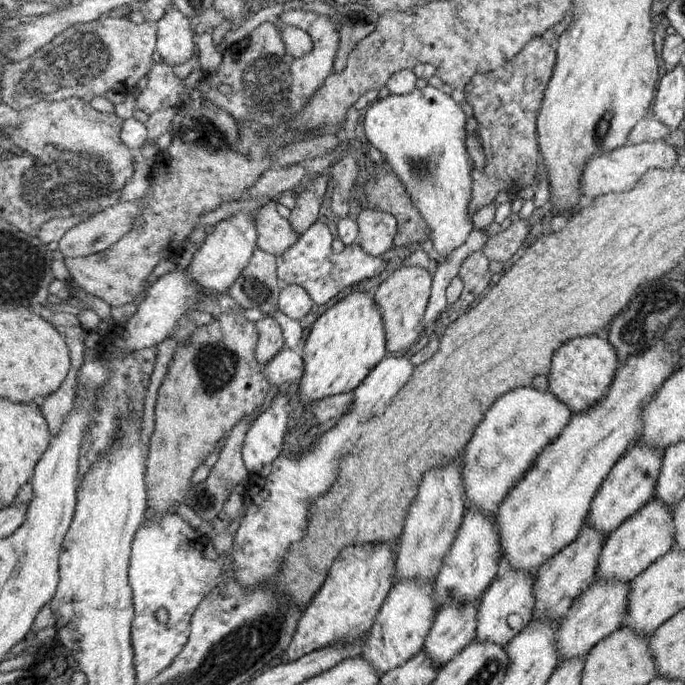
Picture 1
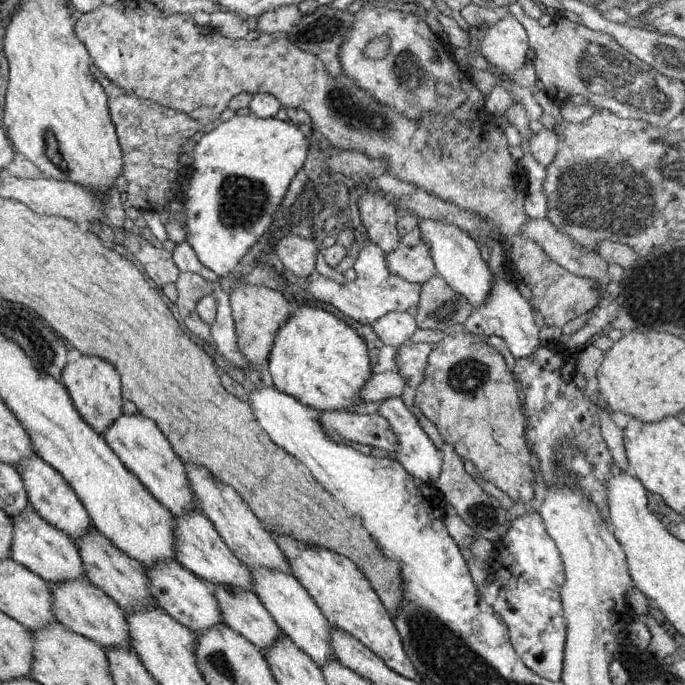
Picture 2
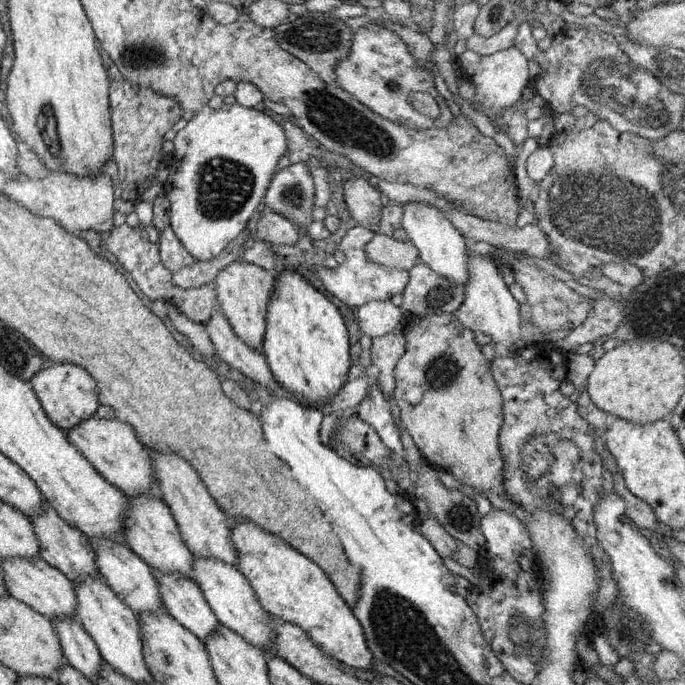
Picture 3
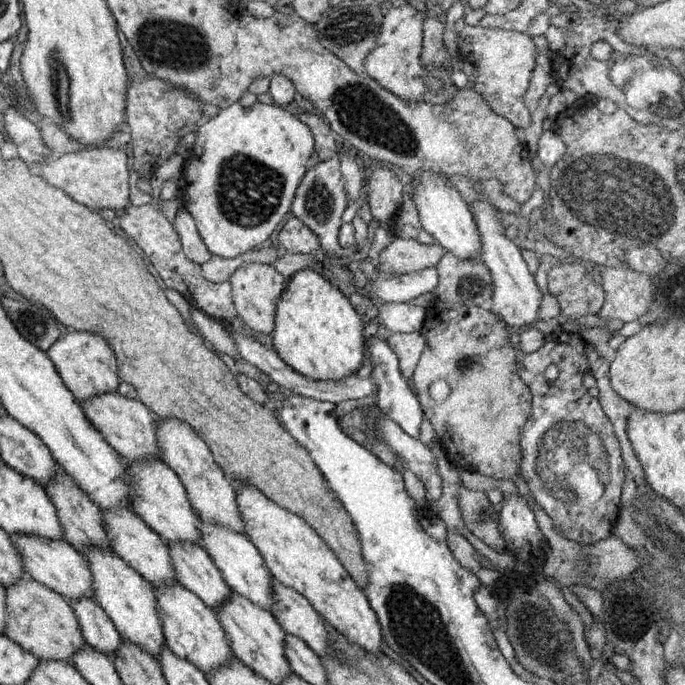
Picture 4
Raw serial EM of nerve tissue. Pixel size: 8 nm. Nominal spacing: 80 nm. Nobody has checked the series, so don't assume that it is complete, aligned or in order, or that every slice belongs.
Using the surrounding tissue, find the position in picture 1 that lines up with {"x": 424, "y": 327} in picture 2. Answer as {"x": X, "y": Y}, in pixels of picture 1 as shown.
{"x": 269, "y": 303}

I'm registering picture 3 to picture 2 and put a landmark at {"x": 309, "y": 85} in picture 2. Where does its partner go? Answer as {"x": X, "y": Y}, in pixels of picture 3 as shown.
{"x": 292, "y": 87}

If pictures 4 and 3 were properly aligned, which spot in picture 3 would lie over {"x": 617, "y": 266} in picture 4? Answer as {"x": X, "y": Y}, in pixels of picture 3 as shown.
{"x": 601, "y": 283}

